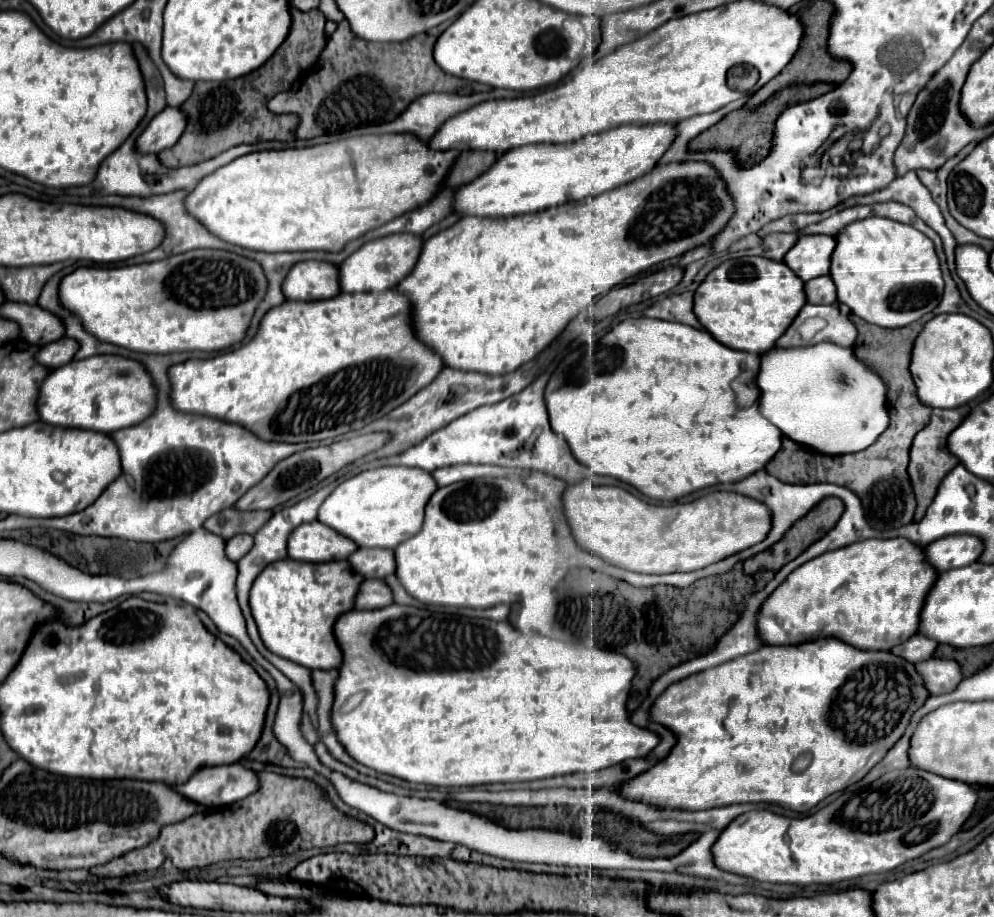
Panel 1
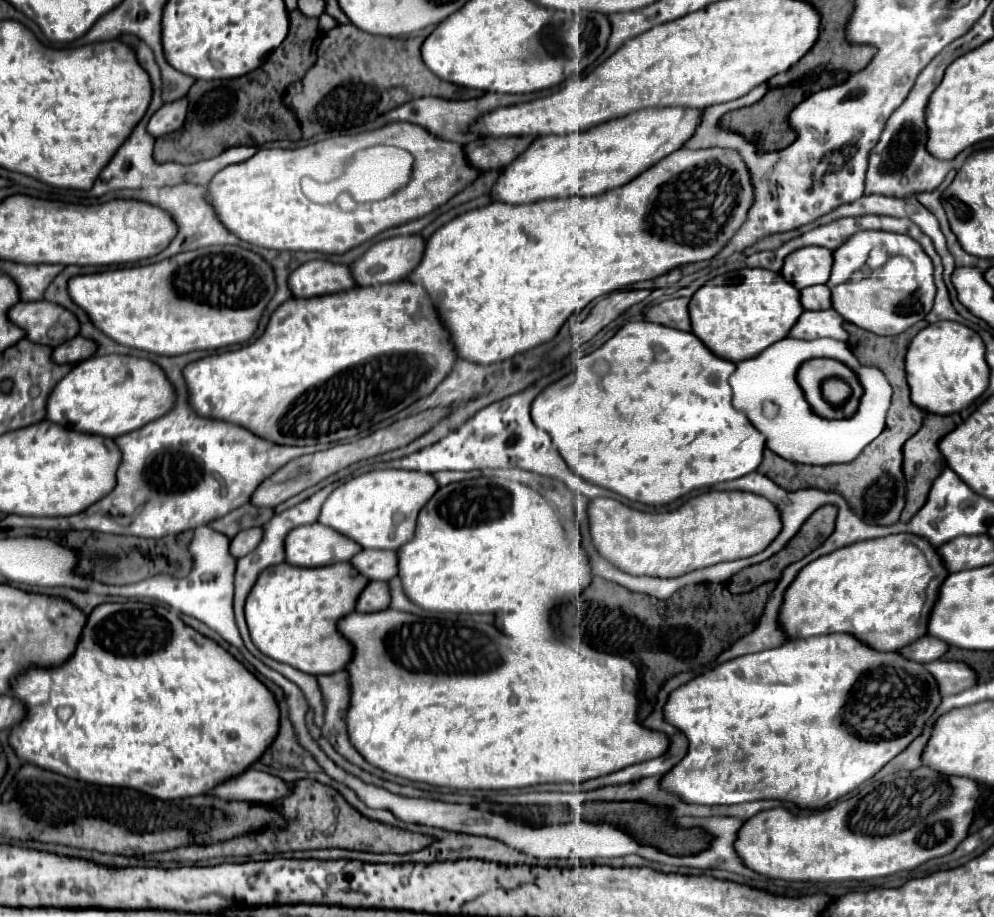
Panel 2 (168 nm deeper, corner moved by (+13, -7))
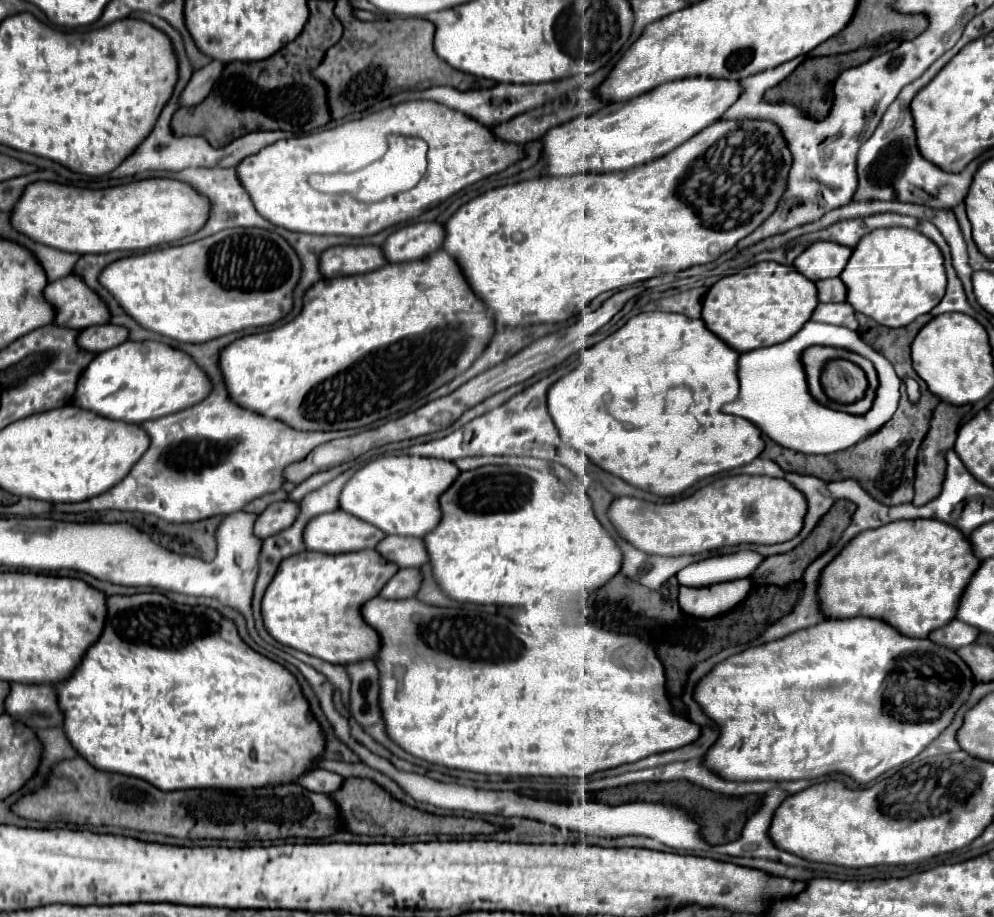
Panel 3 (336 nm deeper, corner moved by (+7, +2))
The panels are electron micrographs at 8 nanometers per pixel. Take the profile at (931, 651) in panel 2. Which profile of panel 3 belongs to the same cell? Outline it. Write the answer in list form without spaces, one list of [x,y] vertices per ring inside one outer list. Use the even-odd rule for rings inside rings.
[[[952,620],[944,628],[934,630],[928,638],[932,642],[938,642],[942,646],[950,646],[950,648],[958,650],[958,648],[962,648],[966,644],[972,644],[978,638],[978,630],[974,626],[970,626],[970,624],[960,622],[960,620]]]

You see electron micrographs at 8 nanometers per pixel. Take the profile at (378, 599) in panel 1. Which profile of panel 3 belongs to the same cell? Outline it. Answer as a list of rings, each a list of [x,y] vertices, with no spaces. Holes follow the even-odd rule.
[[[402,568],[398,574],[382,588],[382,598],[414,598],[422,586],[422,572],[420,568]]]

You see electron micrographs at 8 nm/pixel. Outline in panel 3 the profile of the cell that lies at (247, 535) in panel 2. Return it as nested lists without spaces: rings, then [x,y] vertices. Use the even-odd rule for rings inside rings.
[[[294,500],[274,502],[258,516],[258,520],[254,524],[254,532],[258,538],[264,540],[264,538],[292,526],[292,522],[296,520],[298,514],[300,514],[300,502],[294,502]]]

